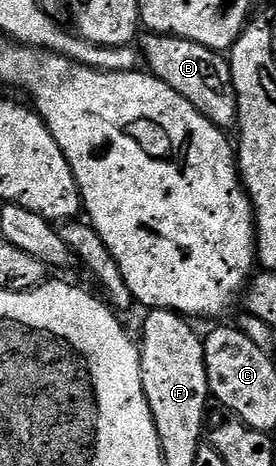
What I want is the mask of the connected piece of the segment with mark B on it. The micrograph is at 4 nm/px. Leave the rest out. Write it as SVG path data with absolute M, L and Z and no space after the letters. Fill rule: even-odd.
M148 33L145 36L144 40L142 40L143 38L139 40L138 46L144 53L147 70L151 74L157 75L166 85L170 85L170 89L174 89L174 93L186 97L186 101L190 101L190 105L194 105L194 109L198 109L198 113L205 115L214 126L221 129L235 128L238 123L238 97L232 80L231 62L221 52L212 51L206 45L198 45L194 41L183 39L177 35Z

